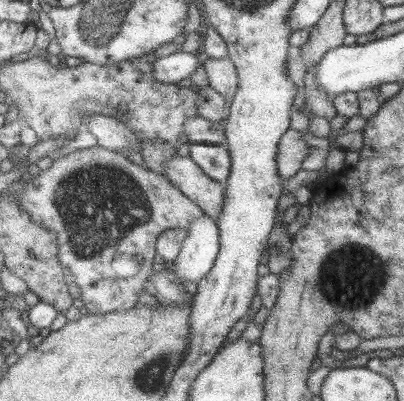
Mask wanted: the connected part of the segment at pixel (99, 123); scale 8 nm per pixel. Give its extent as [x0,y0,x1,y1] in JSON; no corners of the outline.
[84,115,142,156]

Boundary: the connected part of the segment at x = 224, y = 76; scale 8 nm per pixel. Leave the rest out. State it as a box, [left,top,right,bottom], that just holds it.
[203,56,239,110]

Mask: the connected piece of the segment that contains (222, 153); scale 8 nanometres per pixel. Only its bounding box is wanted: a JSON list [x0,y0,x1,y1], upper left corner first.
[190,144,231,182]

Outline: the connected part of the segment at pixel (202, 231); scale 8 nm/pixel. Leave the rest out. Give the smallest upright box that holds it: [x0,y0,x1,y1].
[173,215,220,283]

